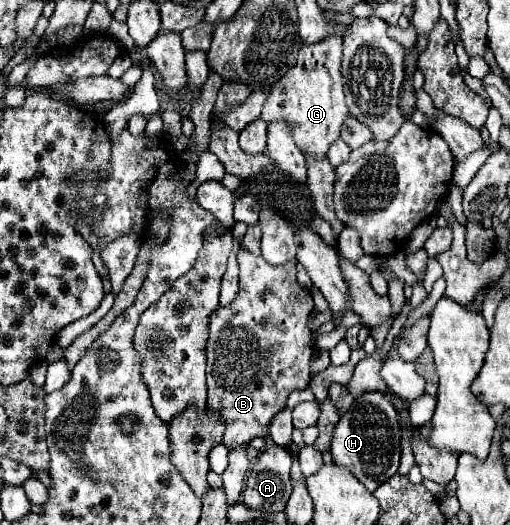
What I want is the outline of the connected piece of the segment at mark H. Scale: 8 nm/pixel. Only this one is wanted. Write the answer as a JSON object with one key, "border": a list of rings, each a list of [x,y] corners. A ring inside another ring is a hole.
{"border":[[[363,393],[357,397],[333,431],[331,453],[333,461],[349,469],[369,491],[375,491],[383,481],[393,477],[401,457],[401,431],[389,397],[383,393]]]}

